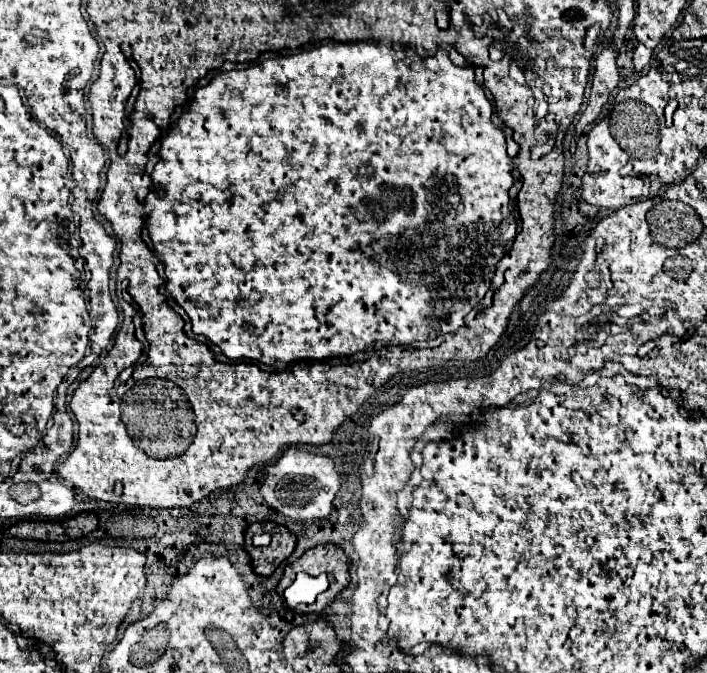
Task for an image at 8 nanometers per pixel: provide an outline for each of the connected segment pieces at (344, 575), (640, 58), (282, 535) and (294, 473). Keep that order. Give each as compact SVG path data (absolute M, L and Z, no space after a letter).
M318 545L314 549L308 549L298 561L286 565L284 575L276 587L276 593L280 595L296 577L296 573L304 571L308 575L320 575L326 573L330 587L314 601L314 613L320 613L324 607L328 607L334 597L348 585L348 557L342 553L342 549L334 545Z
M639 43L633 52L633 65L636 72L641 72L642 69L649 63L652 57L652 50L648 49L644 44Z
M266 523L266 533L270 535L272 543L266 547L254 547L254 545L246 545L246 553L250 555L252 561L252 571L268 577L272 575L272 571L294 551L296 547L296 537L286 529L280 527L276 523Z
M290 447L288 451L284 451L278 463L266 465L262 469L260 495L274 511L290 519L310 521L326 517L332 509L332 499L338 489L340 489L340 475L334 469L334 463L324 455L316 455L298 447Z

